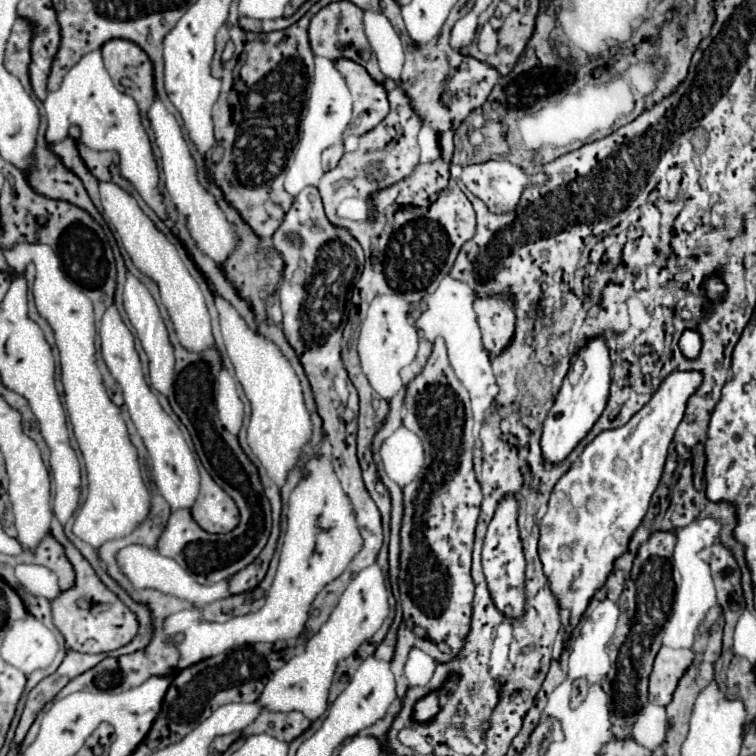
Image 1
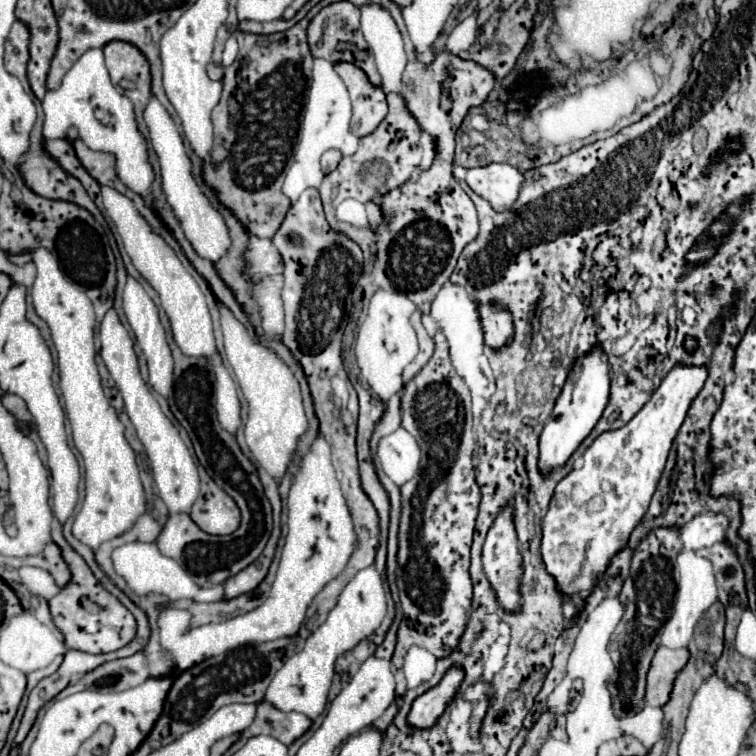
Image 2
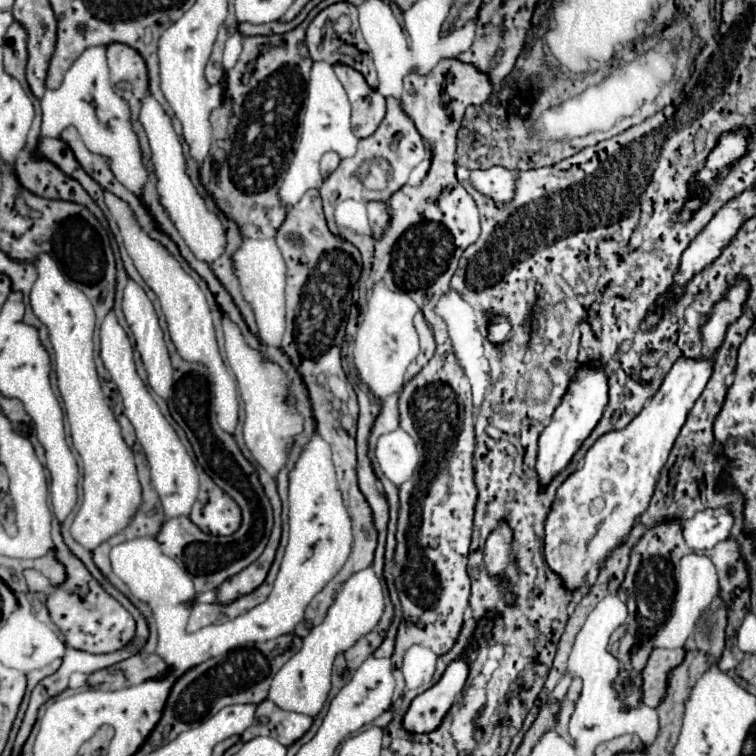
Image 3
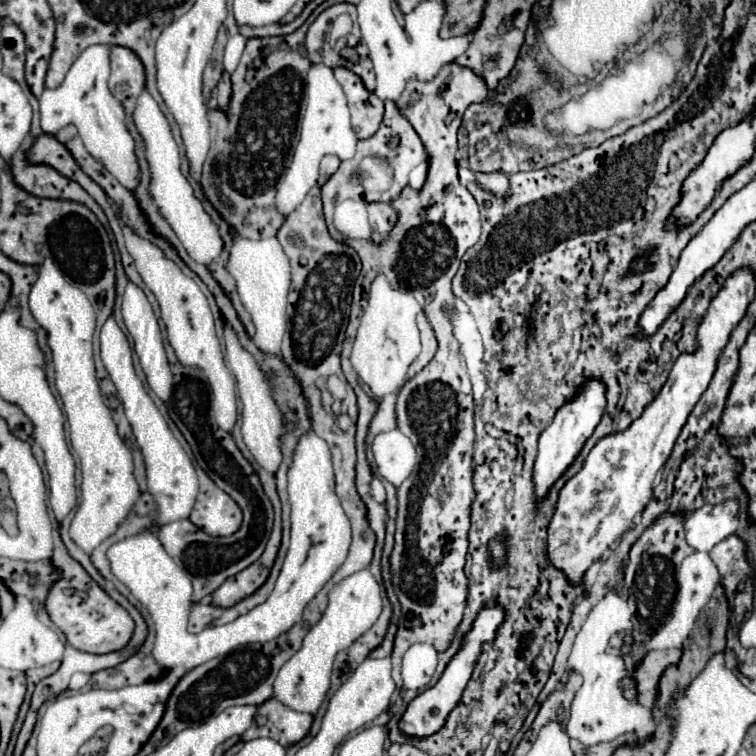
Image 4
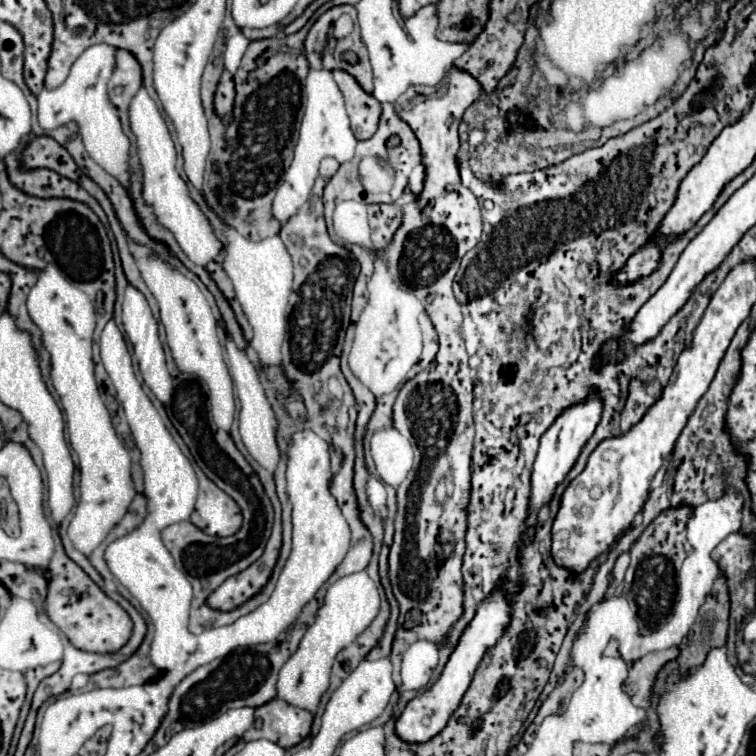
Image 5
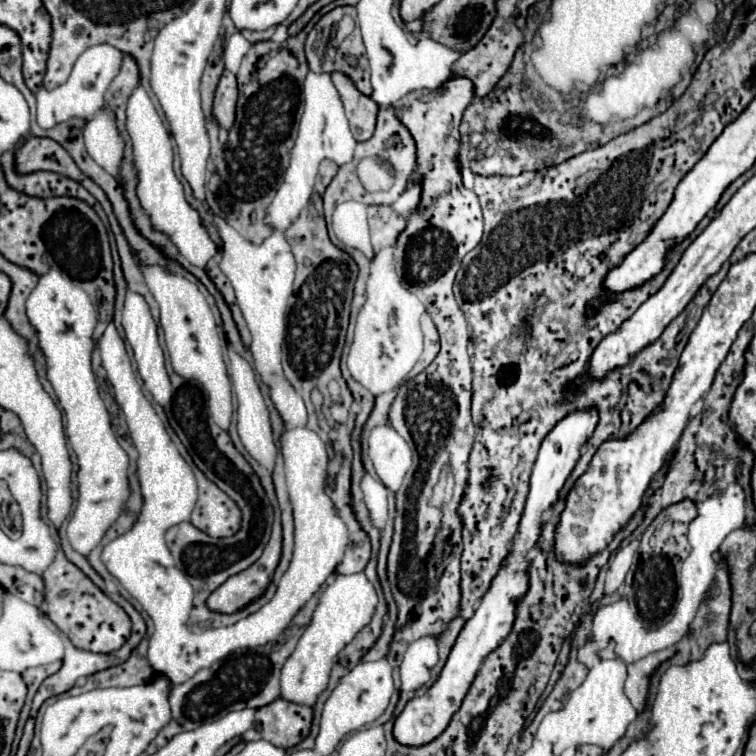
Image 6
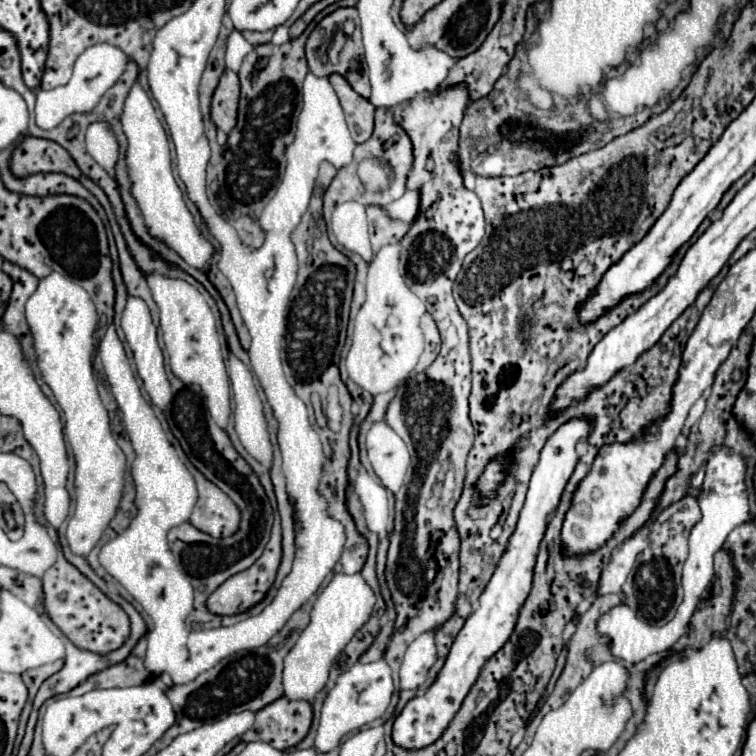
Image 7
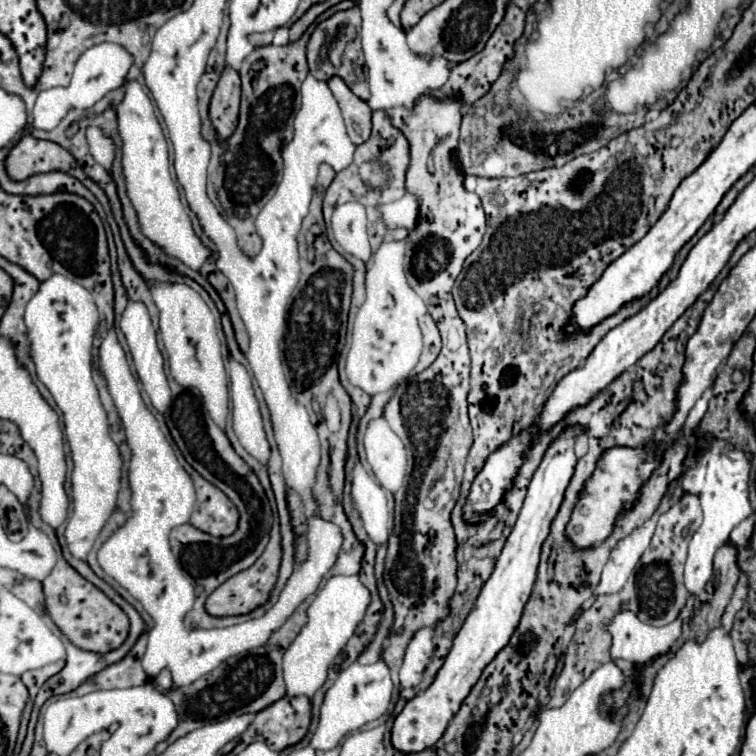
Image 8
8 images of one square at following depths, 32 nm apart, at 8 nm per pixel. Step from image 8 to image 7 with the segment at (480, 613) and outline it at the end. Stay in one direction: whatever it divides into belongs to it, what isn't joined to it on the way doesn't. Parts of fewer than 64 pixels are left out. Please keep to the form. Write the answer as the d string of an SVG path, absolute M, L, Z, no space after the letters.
M572 418L572 420L564 422L546 440L546 444L540 452L540 460L538 460L538 464L532 472L532 478L530 478L530 488L528 488L526 504L520 512L518 526L508 542L504 556L498 562L498 568L496 568L492 580L488 582L486 590L482 592L482 596L478 600L478 608L472 612L472 616L466 620L464 628L456 636L452 648L450 648L450 654L446 658L446 664L440 670L436 682L424 694L412 698L404 706L400 716L394 720L392 738L398 746L418 750L418 748L424 748L424 746L436 742L442 736L444 728L454 718L454 714L458 712L458 708L462 706L462 700L466 698L472 684L476 682L484 662L494 652L498 652L504 646L504 642L510 638L510 634L516 626L516 620L518 620L520 606L524 604L524 600L528 598L530 588L532 588L532 570L534 570L538 546L546 532L546 516L556 510L562 490L574 472L574 466L578 462L576 444L582 438L586 438L590 432L592 432L592 422L588 418Z

